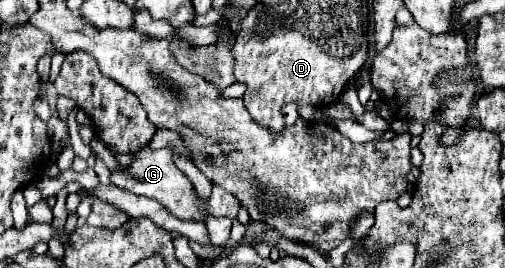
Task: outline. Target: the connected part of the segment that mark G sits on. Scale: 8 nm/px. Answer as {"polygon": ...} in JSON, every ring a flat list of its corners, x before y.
{"polygon":[[142,147,130,165,118,165,110,169,110,185,116,185,120,189,132,191,134,195,156,199,160,205,164,205,172,215,178,219,192,219,192,221,204,221,208,217,206,201,200,201,190,179,172,163,170,149,158,149,150,151,148,147]]}

